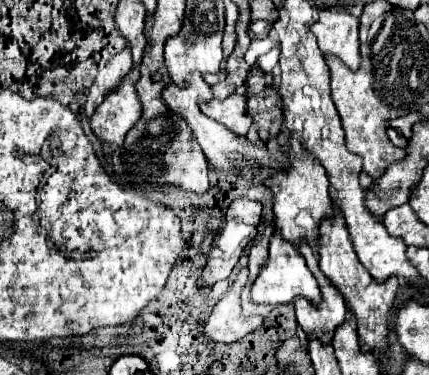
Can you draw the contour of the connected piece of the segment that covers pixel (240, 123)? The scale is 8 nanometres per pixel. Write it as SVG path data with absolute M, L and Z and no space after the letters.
M233 94L229 98L225 98L223 102L213 100L209 104L201 104L201 110L205 116L221 122L237 136L245 136L253 122L247 116L247 96L243 96L243 94Z

